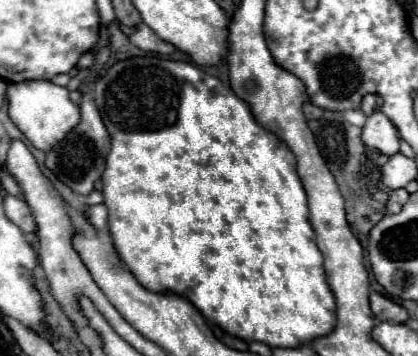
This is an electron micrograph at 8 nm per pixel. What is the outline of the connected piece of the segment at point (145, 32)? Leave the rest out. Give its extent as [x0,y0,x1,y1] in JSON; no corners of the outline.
[130,23,176,55]

